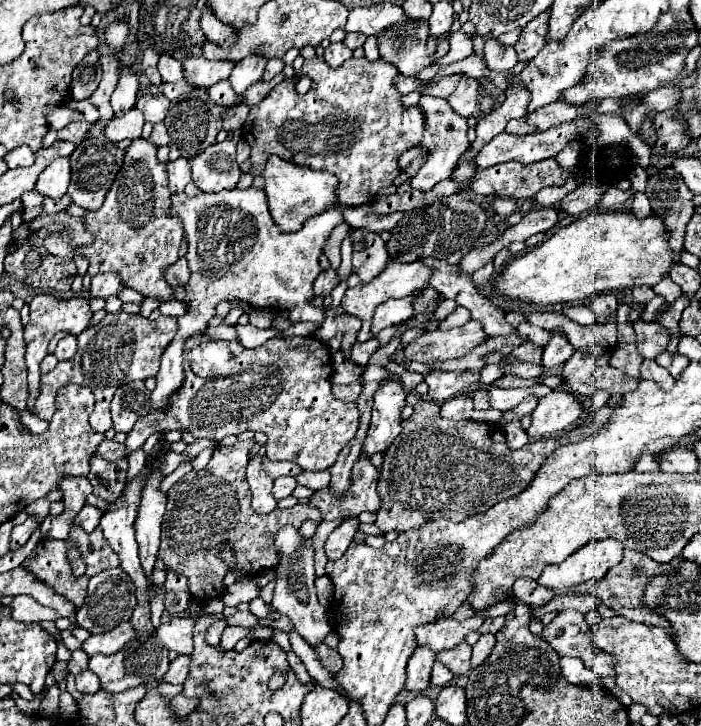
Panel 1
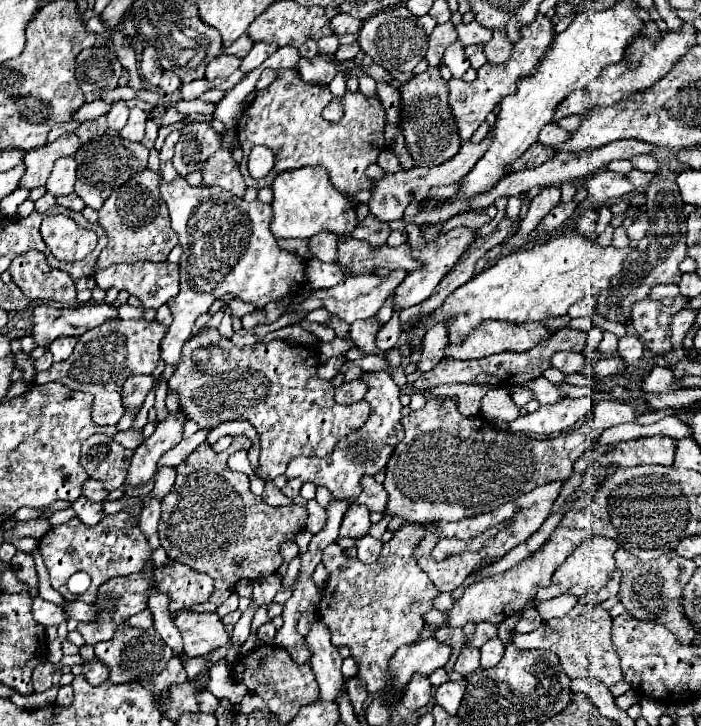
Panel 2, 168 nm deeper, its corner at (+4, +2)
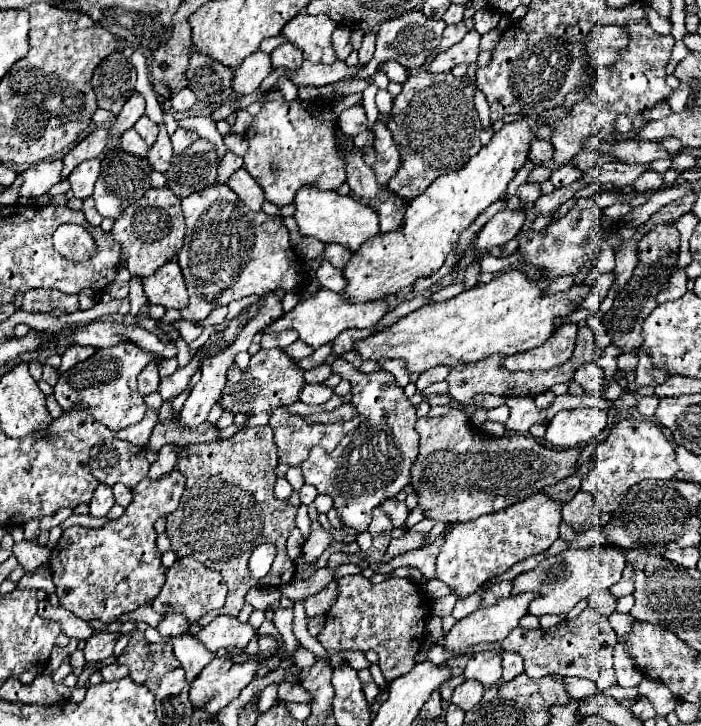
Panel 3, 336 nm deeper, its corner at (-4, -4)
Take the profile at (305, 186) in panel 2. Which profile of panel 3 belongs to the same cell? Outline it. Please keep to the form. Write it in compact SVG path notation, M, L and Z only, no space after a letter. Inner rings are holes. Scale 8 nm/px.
M303 187L295 197L295 221L299 225L301 235L315 237L323 243L339 243L353 253L359 247L379 233L379 215L365 203L353 199L351 195L339 195L337 191L321 191L315 187Z

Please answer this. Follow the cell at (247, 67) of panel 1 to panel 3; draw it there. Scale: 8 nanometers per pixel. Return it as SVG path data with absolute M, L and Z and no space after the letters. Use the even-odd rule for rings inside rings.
M283 43L281 47L277 47L271 53L271 59L275 67L285 67L285 69L299 69L301 63L305 61L303 51L291 43Z

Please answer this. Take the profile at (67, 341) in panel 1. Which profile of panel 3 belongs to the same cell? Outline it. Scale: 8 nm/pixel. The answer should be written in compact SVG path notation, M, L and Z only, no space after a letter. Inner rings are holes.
M75 345L75 347L67 349L67 351L65 351L65 355L63 355L61 371L67 371L67 369L71 369L73 365L77 365L77 363L81 363L81 361L89 359L95 351L97 351L97 349L95 349L95 347L89 347L89 345L87 345L87 347L79 347L79 345Z

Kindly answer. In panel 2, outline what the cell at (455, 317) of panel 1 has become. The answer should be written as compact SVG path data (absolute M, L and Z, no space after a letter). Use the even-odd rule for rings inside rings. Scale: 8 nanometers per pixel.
M447 317L445 321L439 321L431 329L427 329L427 333L423 337L423 357L417 363L419 371L429 371L443 359L441 349L447 345L447 329L449 329L451 321L453 321L453 317Z

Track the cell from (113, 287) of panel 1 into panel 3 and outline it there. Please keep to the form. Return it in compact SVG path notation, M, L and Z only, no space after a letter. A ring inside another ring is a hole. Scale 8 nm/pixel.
M169 261L167 265L159 267L151 277L145 277L143 287L147 299L155 305L163 305L167 309L183 309L189 305L183 273L179 269L179 263L175 261Z

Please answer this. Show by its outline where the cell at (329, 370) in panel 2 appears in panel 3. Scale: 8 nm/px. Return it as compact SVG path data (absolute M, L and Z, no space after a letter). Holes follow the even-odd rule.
M315 383L315 385L303 385L299 399L307 405L323 405L331 395L333 395L333 389L325 387L321 383Z

